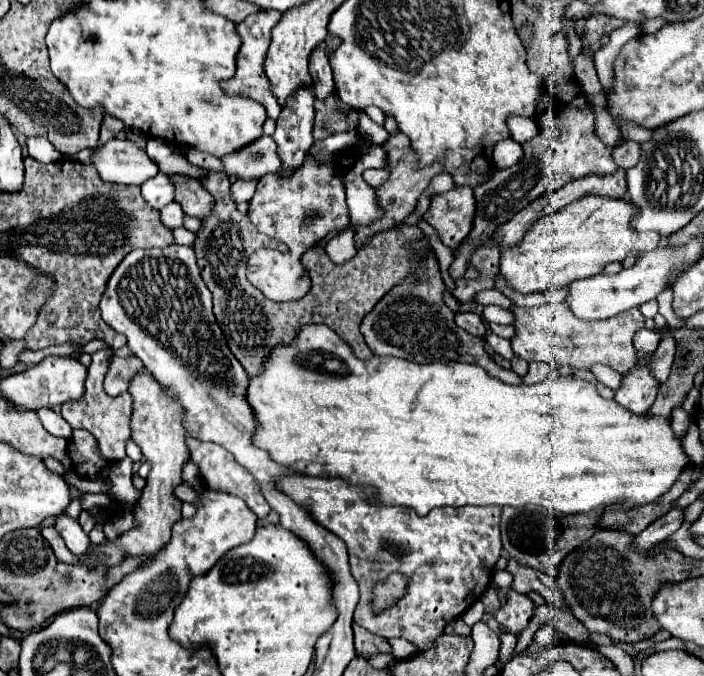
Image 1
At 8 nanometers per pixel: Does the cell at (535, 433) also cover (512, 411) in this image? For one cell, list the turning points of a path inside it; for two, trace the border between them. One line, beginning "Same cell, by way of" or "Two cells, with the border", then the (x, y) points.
Same cell, by way of (525, 420)

